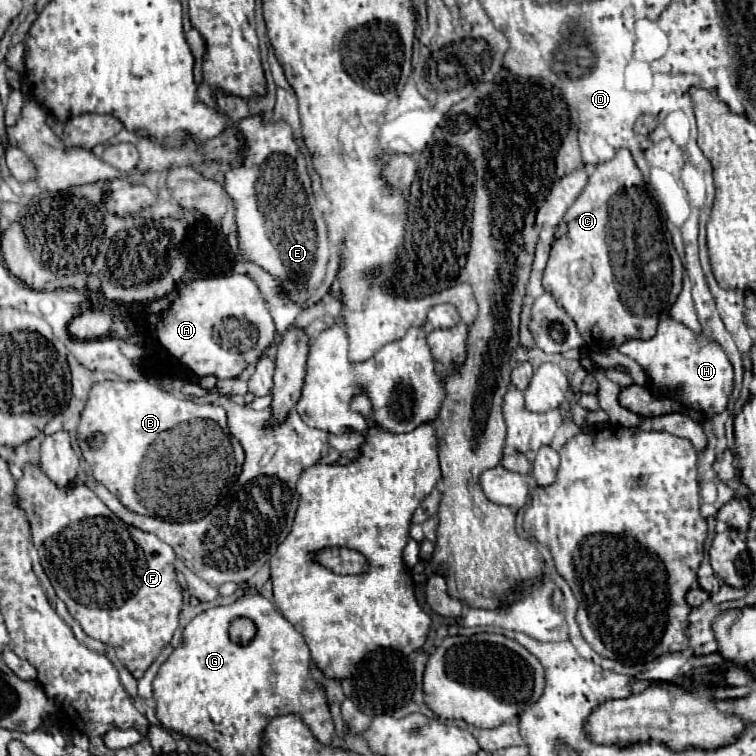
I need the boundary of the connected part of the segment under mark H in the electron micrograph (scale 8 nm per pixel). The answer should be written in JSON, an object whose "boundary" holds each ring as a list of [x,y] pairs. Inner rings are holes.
{"boundary":[[[667,314],[661,316],[657,334],[649,340],[629,340],[619,346],[621,354],[633,358],[647,372],[653,384],[663,388],[679,388],[677,400],[697,410],[701,416],[715,416],[727,408],[729,394],[733,390],[733,366],[725,358],[725,352],[715,342],[709,342],[703,334],[693,334],[679,322],[673,322]]]}

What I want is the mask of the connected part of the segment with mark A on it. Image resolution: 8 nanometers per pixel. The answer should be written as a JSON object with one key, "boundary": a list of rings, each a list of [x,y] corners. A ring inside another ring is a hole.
{"boundary":[[[229,274],[179,284],[165,298],[151,302],[147,310],[161,346],[199,378],[211,374],[237,378],[249,366],[247,350],[257,350],[257,344],[271,344],[275,338],[275,324],[265,298],[249,276]]]}

